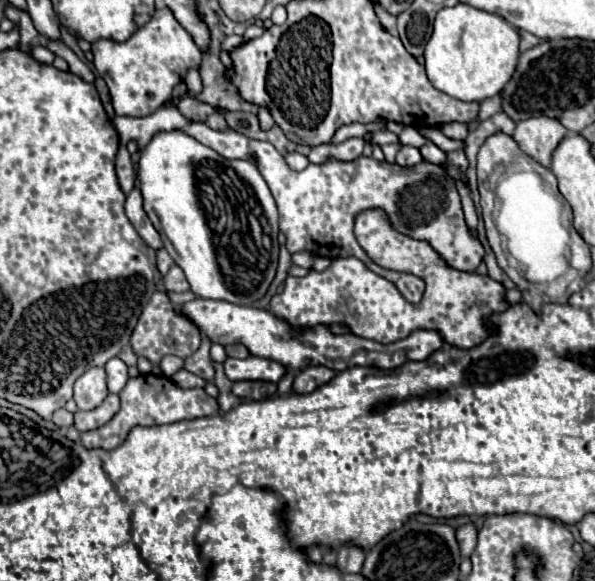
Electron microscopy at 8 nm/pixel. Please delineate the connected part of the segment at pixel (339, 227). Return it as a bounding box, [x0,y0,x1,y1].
[113,108,483,302]

